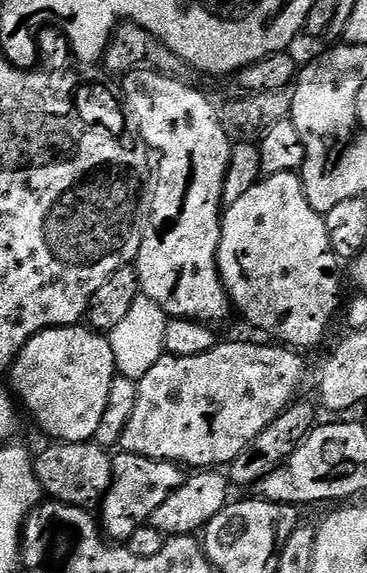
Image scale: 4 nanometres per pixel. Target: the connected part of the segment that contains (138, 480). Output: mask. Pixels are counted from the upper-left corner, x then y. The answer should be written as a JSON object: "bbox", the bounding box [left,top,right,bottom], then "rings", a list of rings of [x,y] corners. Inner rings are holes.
{"bbox":[98,450,186,542],"rings":[[[123,450],[117,451],[115,455],[111,457],[112,481],[98,505],[98,523],[109,540],[126,542],[130,534],[149,523],[154,510],[158,510],[158,506],[162,506],[162,502],[166,502],[166,498],[174,494],[178,486],[182,486],[186,472],[181,465],[169,460],[155,460]]]}

